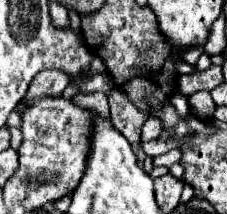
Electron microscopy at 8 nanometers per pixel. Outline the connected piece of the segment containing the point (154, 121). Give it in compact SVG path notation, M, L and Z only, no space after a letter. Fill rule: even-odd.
M149 116L149 118L147 118L147 122L145 122L145 124L143 124L143 128L141 128L141 140L143 140L143 142L147 142L147 140L155 140L155 138L159 138L161 130L163 130L161 120L159 120L159 118Z

